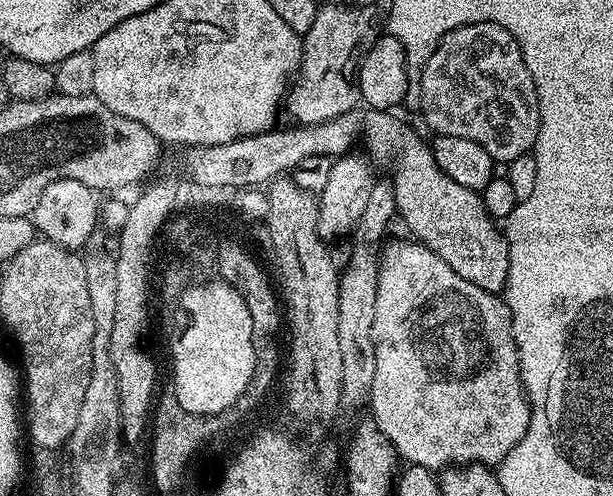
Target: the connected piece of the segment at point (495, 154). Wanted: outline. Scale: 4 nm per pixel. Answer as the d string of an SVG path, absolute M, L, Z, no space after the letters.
M476 22L447 32L421 67L421 114L434 135L464 136L475 144L487 148L494 162L513 162L517 157L532 151L539 136L539 104L535 92L535 80L527 72L523 52L519 44L503 28L494 22Z

